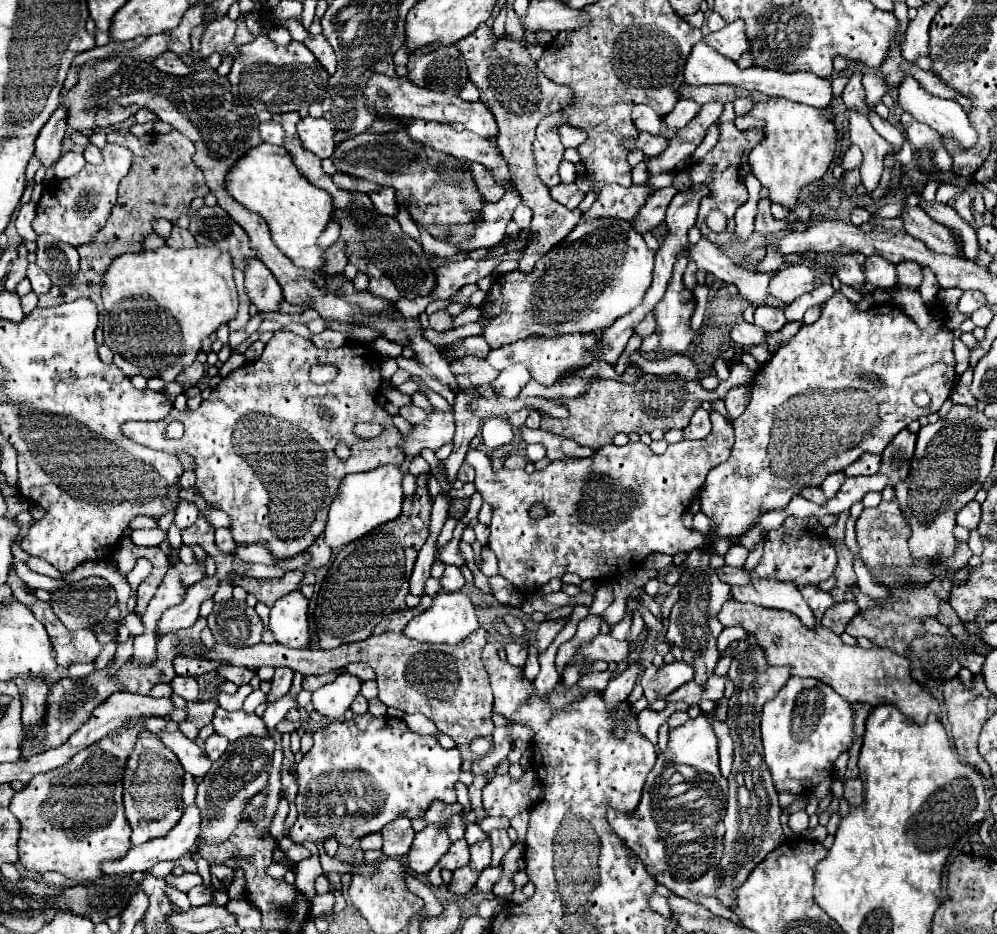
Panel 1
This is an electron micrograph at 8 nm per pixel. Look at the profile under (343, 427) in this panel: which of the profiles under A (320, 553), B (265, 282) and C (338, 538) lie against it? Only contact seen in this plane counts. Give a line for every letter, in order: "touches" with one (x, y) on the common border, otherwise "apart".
A: touches (313, 542)
B: apart
C: touches (341, 483)

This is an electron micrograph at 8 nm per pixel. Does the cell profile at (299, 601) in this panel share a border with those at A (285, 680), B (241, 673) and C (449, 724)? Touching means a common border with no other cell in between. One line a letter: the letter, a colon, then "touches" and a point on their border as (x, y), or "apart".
A: apart
B: apart
C: touches (292, 647)

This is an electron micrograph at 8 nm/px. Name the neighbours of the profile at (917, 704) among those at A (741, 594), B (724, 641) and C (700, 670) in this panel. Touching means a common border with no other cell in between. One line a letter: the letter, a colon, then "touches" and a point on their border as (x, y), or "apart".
A: touches (775, 608)
B: touches (739, 626)
C: touches (719, 611)

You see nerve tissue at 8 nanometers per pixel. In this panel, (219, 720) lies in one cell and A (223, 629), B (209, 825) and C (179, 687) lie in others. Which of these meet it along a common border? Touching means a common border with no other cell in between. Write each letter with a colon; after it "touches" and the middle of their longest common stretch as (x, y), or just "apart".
A: apart
B: touches (248, 737)
C: apart

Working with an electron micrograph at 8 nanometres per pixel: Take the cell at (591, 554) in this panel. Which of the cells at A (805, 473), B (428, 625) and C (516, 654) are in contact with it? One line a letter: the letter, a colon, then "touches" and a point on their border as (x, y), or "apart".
A: touches (725, 461)
B: apart
C: apart

